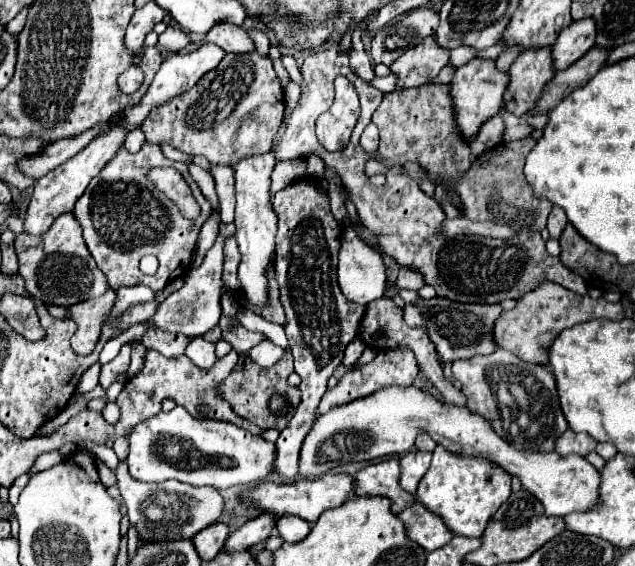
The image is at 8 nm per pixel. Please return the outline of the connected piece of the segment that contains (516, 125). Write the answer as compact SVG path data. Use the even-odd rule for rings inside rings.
M501 111L499 115L505 119L505 125L507 125L507 129L505 129L505 141L523 139L523 137L529 137L533 133L533 127L527 121L523 121L521 117L515 117L515 115L509 115L509 113L505 115L505 111Z

